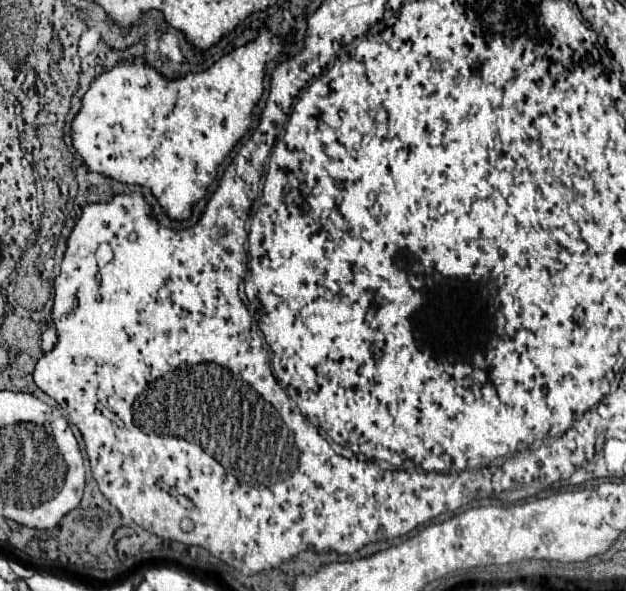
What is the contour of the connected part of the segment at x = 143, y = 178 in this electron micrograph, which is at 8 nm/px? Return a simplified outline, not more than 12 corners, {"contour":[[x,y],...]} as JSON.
{"contour":[[259,28],[203,72],[143,56],[93,78],[71,122],[91,172],[187,220],[245,136]]}

